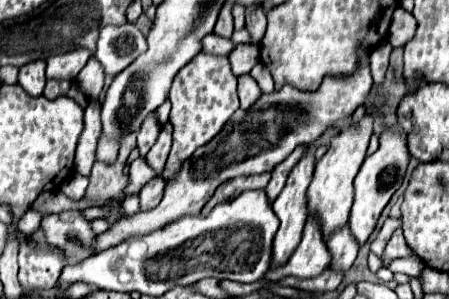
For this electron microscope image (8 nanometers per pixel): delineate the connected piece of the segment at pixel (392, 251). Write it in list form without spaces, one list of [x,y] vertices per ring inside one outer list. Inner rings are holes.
[[[396,230],[392,234],[392,238],[388,240],[386,250],[384,250],[384,266],[388,266],[388,262],[392,258],[398,258],[398,254],[402,254],[402,256],[416,256],[416,254],[412,254],[412,248],[406,244],[406,240],[402,236],[402,230]]]

